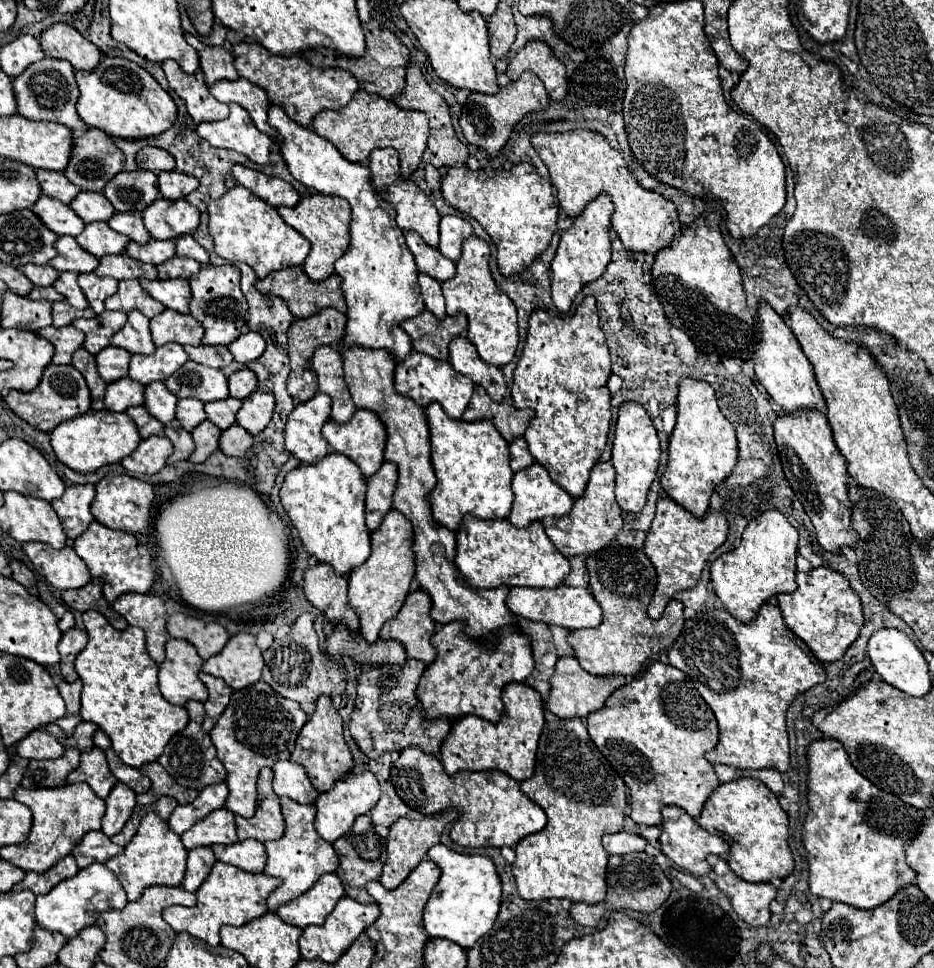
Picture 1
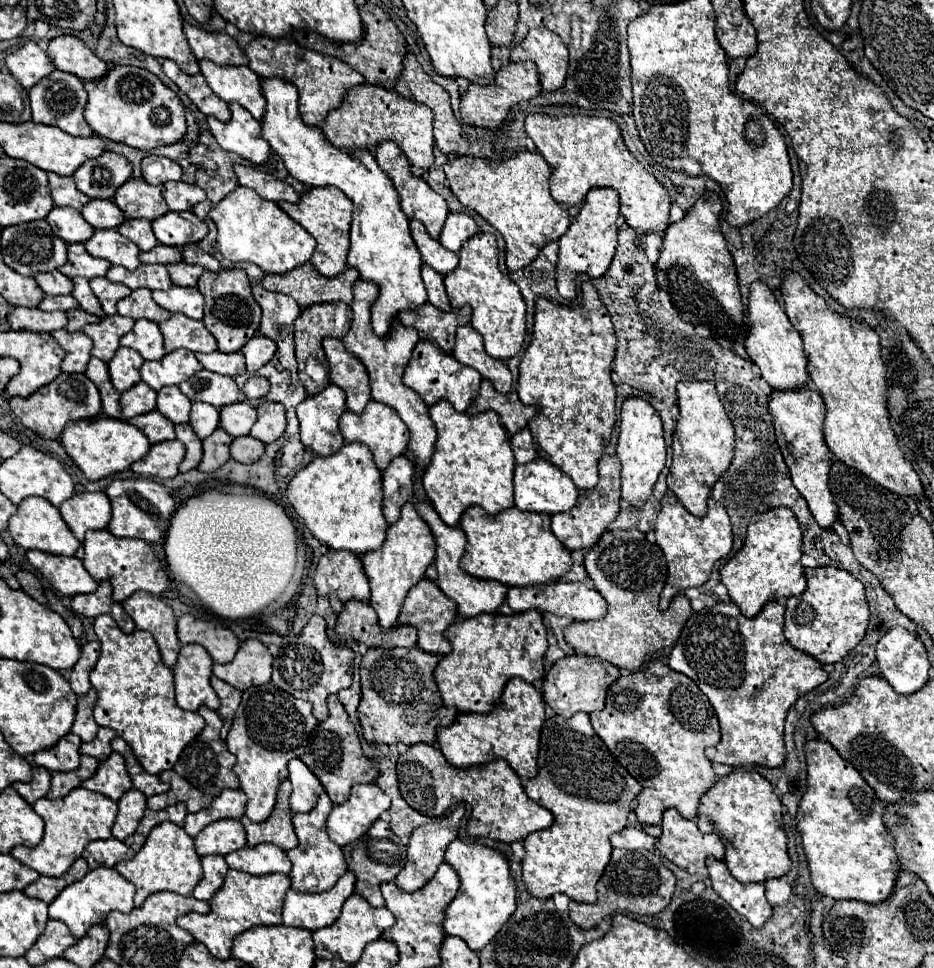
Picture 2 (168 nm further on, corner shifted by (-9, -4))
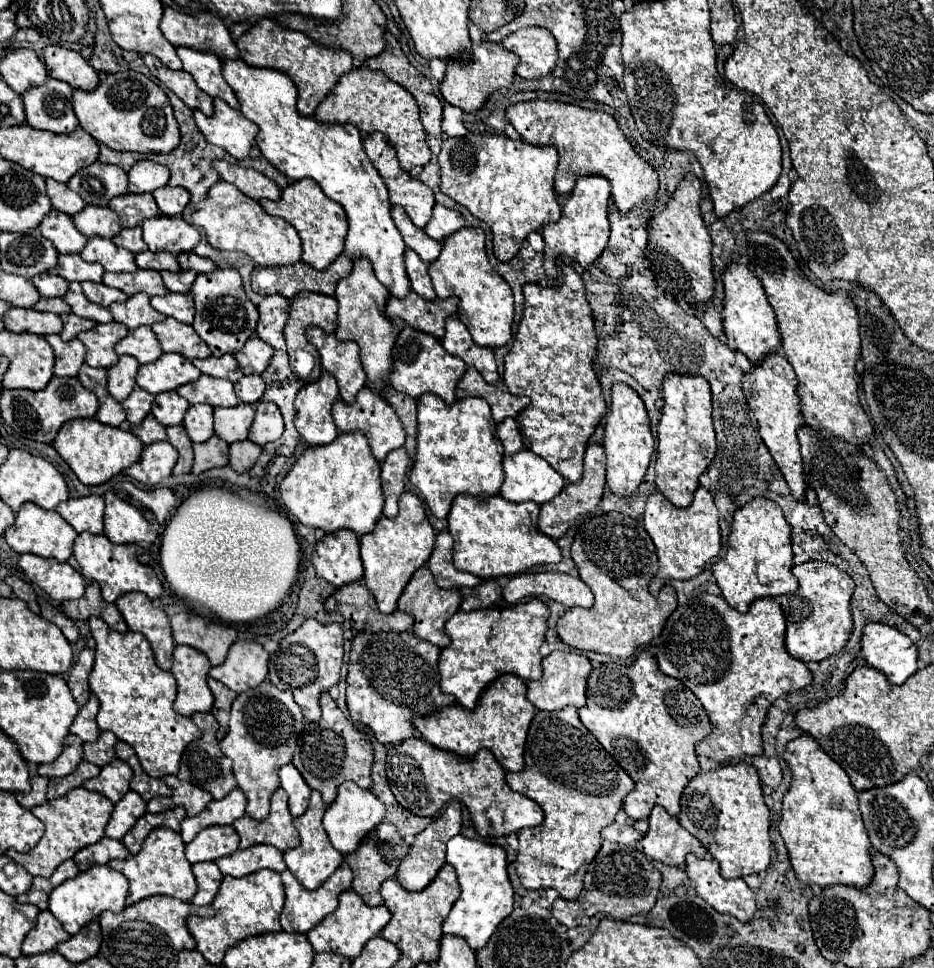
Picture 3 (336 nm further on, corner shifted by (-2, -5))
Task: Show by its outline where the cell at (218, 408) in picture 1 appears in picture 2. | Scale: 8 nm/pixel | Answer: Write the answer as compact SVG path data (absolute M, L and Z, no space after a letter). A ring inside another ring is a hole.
M236 402L220 408L220 428L234 438L250 434L254 422L256 422L256 408L250 402Z

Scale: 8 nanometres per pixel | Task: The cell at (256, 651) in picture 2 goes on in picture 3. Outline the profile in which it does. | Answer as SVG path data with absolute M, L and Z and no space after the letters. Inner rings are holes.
M237 641L231 645L227 659L209 671L209 677L221 681L235 693L257 687L267 677L267 651L255 641Z

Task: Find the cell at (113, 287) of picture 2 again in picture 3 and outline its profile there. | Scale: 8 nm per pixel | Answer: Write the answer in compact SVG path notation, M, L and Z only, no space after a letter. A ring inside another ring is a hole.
M83 281L81 287L83 287L85 297L87 297L89 301L97 303L97 305L105 305L105 307L109 307L109 305L115 303L115 301L125 301L125 299L127 299L127 295L125 295L123 291L119 291L119 289L115 289L115 287L107 287L105 283Z

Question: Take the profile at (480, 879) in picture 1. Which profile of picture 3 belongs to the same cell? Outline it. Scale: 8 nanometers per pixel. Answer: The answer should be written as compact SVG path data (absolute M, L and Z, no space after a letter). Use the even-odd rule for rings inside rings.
M455 835L447 843L447 863L457 871L461 895L453 903L449 917L443 921L443 933L465 939L467 945L477 951L489 941L497 925L513 911L513 887L507 877L507 855L499 845L487 845L477 839Z

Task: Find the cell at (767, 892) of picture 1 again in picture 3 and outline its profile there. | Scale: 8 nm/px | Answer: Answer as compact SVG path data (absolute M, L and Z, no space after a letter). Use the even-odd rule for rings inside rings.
M693 853L687 857L685 871L695 885L699 897L709 901L719 913L729 913L739 921L751 921L755 915L755 897L743 879L723 879L715 859L699 859Z

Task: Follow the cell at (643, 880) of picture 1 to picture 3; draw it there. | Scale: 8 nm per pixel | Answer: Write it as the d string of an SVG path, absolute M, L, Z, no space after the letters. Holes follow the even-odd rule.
M603 841L595 861L589 865L587 875L585 875L585 887L581 895L575 901L567 899L557 899L553 903L553 917L561 921L567 927L577 927L581 917L593 917L595 913L605 913L611 915L613 919L629 919L631 915L647 913L653 909L657 901L661 885L661 873L655 869L649 857L645 857L641 851L637 851L631 845L617 845Z

